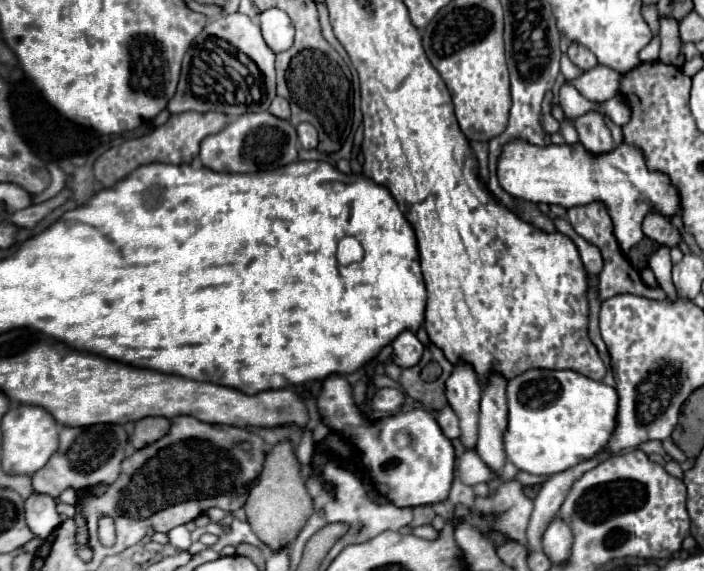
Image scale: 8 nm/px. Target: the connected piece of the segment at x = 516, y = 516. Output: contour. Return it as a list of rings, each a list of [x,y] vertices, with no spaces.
[[[512,480],[504,482],[496,496],[478,498],[474,512],[492,514],[496,512],[496,530],[506,534],[510,540],[516,540],[526,546],[526,526],[530,520],[530,498],[524,496],[522,486]]]

